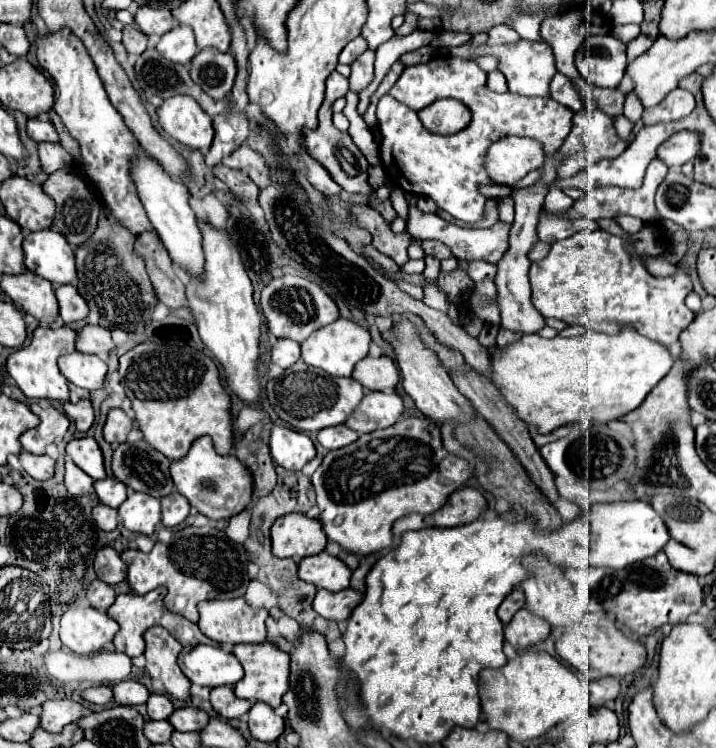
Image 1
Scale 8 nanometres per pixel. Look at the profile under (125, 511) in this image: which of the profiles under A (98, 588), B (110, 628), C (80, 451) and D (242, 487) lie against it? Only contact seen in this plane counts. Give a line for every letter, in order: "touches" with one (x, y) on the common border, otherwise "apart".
A: apart
B: apart
C: apart
D: apart

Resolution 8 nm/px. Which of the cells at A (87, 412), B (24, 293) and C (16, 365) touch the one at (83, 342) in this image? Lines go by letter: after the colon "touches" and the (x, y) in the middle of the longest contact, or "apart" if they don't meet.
A: apart
B: apart
C: touches (75, 341)

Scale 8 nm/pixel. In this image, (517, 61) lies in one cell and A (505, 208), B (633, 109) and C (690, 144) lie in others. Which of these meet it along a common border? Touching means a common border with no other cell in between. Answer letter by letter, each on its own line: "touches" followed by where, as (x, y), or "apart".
A: apart
B: apart
C: apart

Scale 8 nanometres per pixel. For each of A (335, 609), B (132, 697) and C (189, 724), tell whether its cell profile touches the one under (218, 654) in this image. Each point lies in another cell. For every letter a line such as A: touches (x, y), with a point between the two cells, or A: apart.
A: apart
B: apart
C: apart

